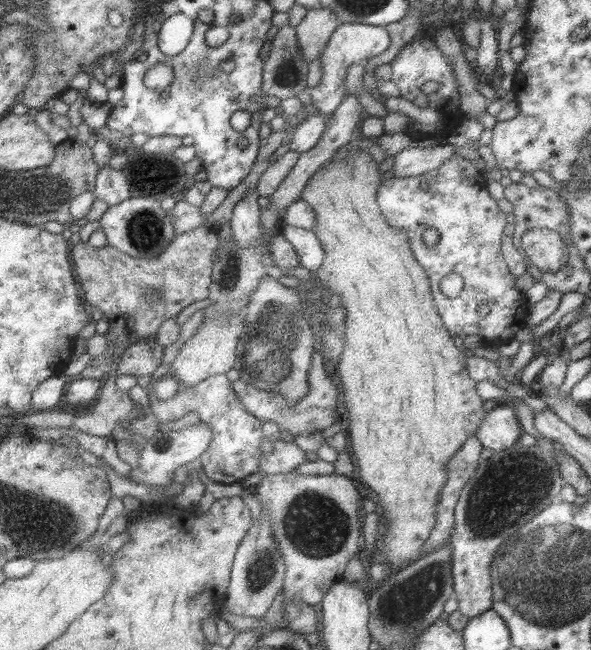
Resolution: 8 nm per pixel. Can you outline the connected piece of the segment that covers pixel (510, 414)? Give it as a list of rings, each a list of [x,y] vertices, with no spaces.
[[[503,402],[499,403],[488,412],[476,436],[481,439],[484,447],[492,452],[507,450],[513,442],[519,442],[517,438],[521,436],[515,410],[511,406],[505,406]]]

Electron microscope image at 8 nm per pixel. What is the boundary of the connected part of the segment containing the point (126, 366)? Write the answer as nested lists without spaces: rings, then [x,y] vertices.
[[[157,338],[131,345],[122,353],[122,362],[118,376],[130,375],[138,379],[138,385],[145,388],[151,382],[151,376],[161,367],[165,348]]]

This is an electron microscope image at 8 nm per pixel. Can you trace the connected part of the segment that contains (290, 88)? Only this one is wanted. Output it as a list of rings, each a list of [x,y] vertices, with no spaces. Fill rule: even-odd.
[[[284,26],[270,46],[264,66],[263,93],[281,101],[301,94],[308,87],[310,65],[303,49],[299,48],[296,28]]]

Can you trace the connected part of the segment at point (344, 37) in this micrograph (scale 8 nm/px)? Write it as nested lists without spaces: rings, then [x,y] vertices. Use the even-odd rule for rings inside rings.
[[[357,22],[341,24],[331,36],[327,48],[319,58],[323,65],[323,78],[311,91],[311,104],[318,114],[333,114],[343,104],[348,94],[345,90],[345,82],[347,82],[347,72],[351,64],[364,65],[369,58],[383,54],[389,46],[391,46],[391,36],[385,26],[358,24]]]

